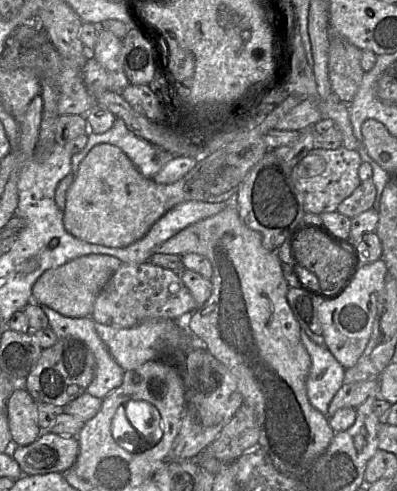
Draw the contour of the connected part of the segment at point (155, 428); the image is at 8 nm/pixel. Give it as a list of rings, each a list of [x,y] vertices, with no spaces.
[[[130,400],[124,404],[126,416],[144,444],[150,447],[163,436],[162,419],[158,409],[147,401]]]

